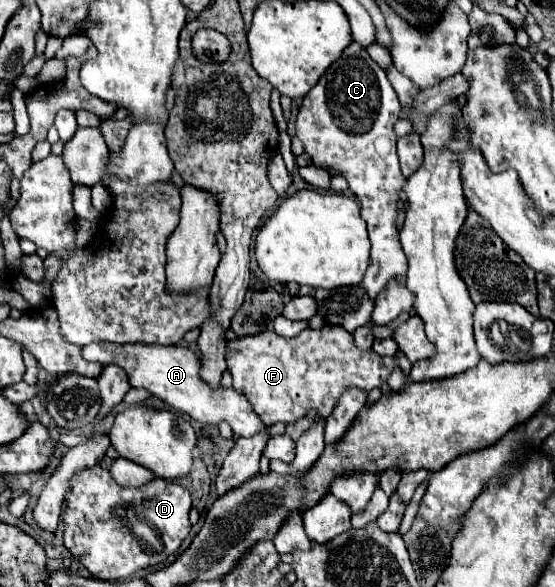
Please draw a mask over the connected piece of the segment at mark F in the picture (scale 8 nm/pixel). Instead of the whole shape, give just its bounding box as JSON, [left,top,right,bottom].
[226,327,396,425]

